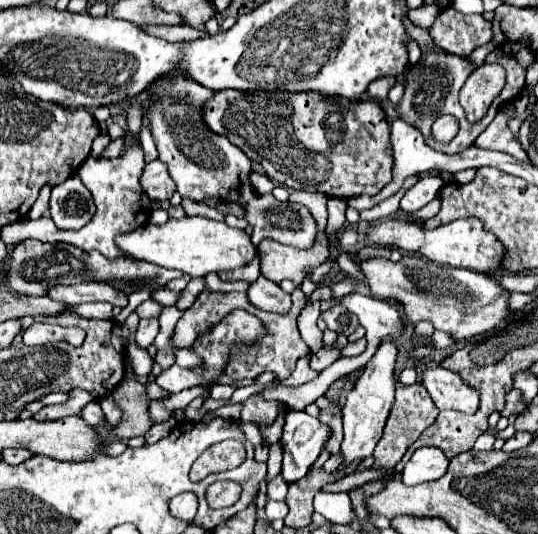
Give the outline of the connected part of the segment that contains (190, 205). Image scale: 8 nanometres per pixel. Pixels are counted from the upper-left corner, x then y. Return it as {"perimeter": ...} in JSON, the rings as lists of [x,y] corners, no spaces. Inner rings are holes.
{"perimeter":[[[183,200],[181,202],[183,210],[185,210],[185,216],[195,216],[195,214],[201,214],[201,216],[207,216],[207,218],[213,218],[213,220],[223,220],[225,216],[221,212],[217,212],[213,206],[207,206],[207,204],[201,204],[201,202],[191,202],[191,200]]]}

